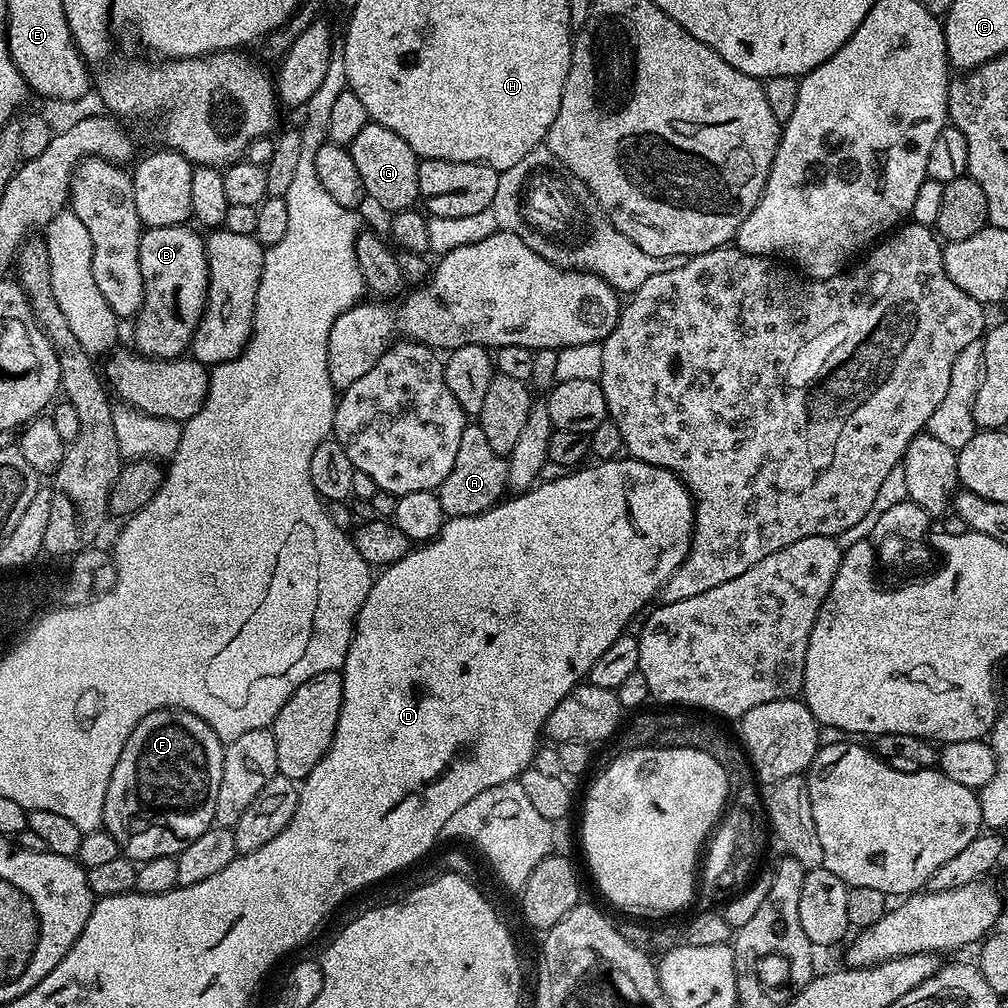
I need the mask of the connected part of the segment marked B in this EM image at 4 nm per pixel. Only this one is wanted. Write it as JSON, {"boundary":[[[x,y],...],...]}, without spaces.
{"boundary":[[[184,224],[158,226],[144,228],[140,233],[138,262],[142,266],[144,301],[134,317],[136,329],[132,332],[132,340],[136,343],[134,348],[139,355],[174,360],[183,357],[192,347],[192,335],[204,313],[204,303],[208,300],[208,259],[204,249],[205,237],[195,227],[188,227]]]}

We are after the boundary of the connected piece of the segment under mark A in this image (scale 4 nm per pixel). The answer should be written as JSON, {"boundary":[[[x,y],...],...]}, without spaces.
{"boundary":[[[465,423],[458,454],[454,457],[454,467],[450,469],[450,474],[446,474],[438,489],[445,517],[480,516],[501,503],[502,497],[508,491],[507,459],[498,455],[490,446],[479,423]]]}

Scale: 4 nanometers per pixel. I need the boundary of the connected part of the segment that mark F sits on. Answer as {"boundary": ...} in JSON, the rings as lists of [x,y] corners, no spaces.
{"boundary":[[[181,708],[154,710],[138,722],[114,766],[114,774],[110,774],[110,786],[106,786],[104,799],[103,831],[118,842],[123,855],[133,862],[177,857],[194,838],[206,834],[206,830],[216,824],[214,802],[222,782],[225,747],[225,741],[220,740],[202,718]]]}

